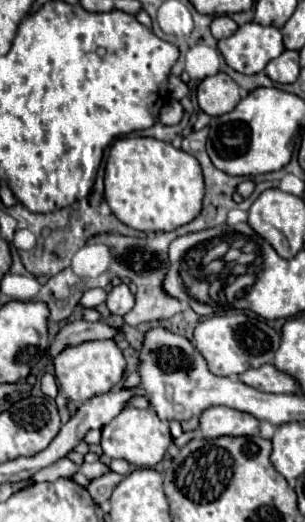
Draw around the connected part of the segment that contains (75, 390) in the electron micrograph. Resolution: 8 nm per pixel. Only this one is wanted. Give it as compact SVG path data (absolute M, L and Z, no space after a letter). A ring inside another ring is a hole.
M113 339L107 341L83 341L79 345L65 347L59 355L53 357L55 379L67 399L75 405L91 399L93 395L109 391L123 379L125 371L125 357Z

